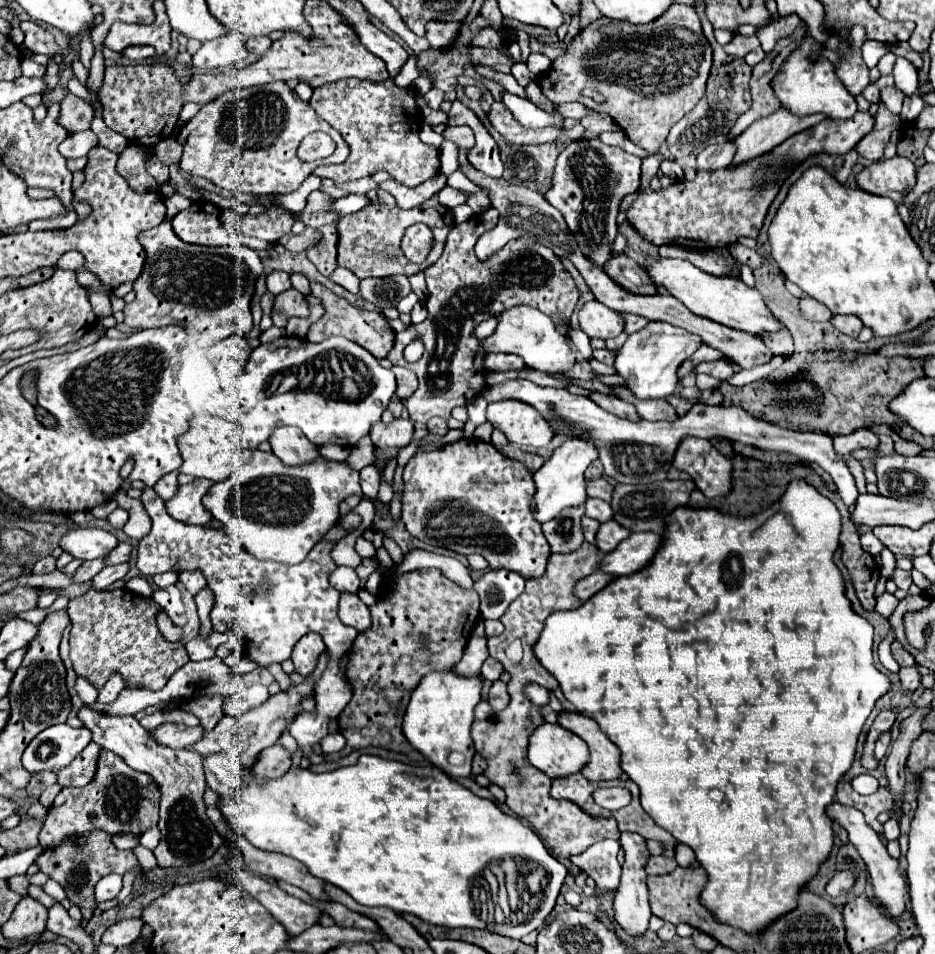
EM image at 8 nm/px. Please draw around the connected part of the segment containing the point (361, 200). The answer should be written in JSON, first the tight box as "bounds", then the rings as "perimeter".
{"bounds":[331,194,369,216],"perimeter":[[[349,194],[349,196],[343,196],[343,198],[333,200],[333,202],[331,202],[331,210],[333,210],[337,216],[345,216],[345,214],[351,214],[351,212],[361,210],[367,202],[369,202],[369,200],[367,200],[365,194],[361,194],[361,196]]]}

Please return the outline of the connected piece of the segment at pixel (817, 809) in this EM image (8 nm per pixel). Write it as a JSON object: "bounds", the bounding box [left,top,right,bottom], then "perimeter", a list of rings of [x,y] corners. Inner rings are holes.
{"bounds":[535,480,889,934],"perimeter":[[[795,480],[789,482],[785,492],[781,494],[779,500],[775,500],[775,504],[771,504],[769,508],[765,508],[765,514],[751,514],[751,516],[731,516],[727,512],[721,512],[717,508],[691,508],[691,506],[679,506],[679,510],[673,510],[673,514],[667,516],[667,528],[663,530],[663,540],[661,540],[661,548],[655,552],[653,560],[649,562],[649,566],[645,566],[643,570],[629,574],[629,576],[619,576],[613,578],[603,590],[599,590],[597,594],[593,594],[585,604],[581,604],[577,610],[571,612],[555,612],[547,618],[545,622],[545,630],[541,632],[541,638],[535,644],[535,656],[539,658],[539,662],[559,680],[561,690],[565,694],[565,698],[585,716],[591,716],[599,728],[609,736],[609,740],[621,750],[621,768],[625,770],[625,774],[639,786],[641,790],[641,806],[645,808],[645,812],[655,820],[657,826],[665,828],[669,834],[673,834],[679,842],[687,844],[693,848],[699,864],[707,870],[709,874],[709,882],[703,888],[701,894],[701,902],[703,906],[707,906],[709,910],[713,910],[713,914],[721,920],[721,922],[731,922],[731,926],[737,926],[741,930],[747,930],[751,934],[761,932],[763,926],[767,926],[769,922],[773,922],[775,918],[779,918],[781,914],[791,912],[797,906],[797,892],[799,888],[815,876],[819,862],[823,862],[833,846],[833,830],[831,830],[831,820],[825,814],[825,806],[833,802],[835,796],[835,786],[839,782],[839,778],[851,768],[853,762],[853,754],[855,754],[855,746],[857,746],[857,736],[863,728],[863,722],[867,720],[867,716],[871,714],[875,702],[879,696],[883,696],[889,690],[889,678],[885,674],[881,674],[875,666],[873,666],[873,656],[871,656],[871,648],[873,648],[873,626],[859,616],[853,606],[851,600],[845,596],[845,580],[841,570],[835,564],[835,550],[839,548],[839,534],[841,534],[841,514],[837,510],[837,506],[821,496],[813,486],[807,486],[807,482],[803,480]]]}

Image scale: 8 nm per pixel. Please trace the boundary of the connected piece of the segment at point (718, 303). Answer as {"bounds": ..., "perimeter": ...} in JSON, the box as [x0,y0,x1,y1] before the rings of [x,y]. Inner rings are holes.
{"bounds":[643,254,779,334],"perimeter":[[[645,254],[643,268],[657,288],[669,292],[679,302],[683,302],[691,312],[695,312],[703,318],[709,318],[713,322],[719,322],[719,324],[725,324],[725,326],[731,326],[737,330],[745,330],[751,334],[773,332],[779,328],[771,310],[765,306],[761,294],[755,288],[745,286],[741,280],[733,280],[729,276],[727,278],[711,276],[687,260],[661,258],[661,256],[653,258],[651,254]]]}

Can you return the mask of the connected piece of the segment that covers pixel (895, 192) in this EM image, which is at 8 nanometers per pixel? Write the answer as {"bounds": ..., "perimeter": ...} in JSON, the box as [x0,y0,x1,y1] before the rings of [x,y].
{"bounds":[857,158,917,204],"perimeter":[[[881,158],[857,174],[857,184],[865,192],[887,196],[897,204],[915,186],[915,170],[917,168],[909,158]]]}

